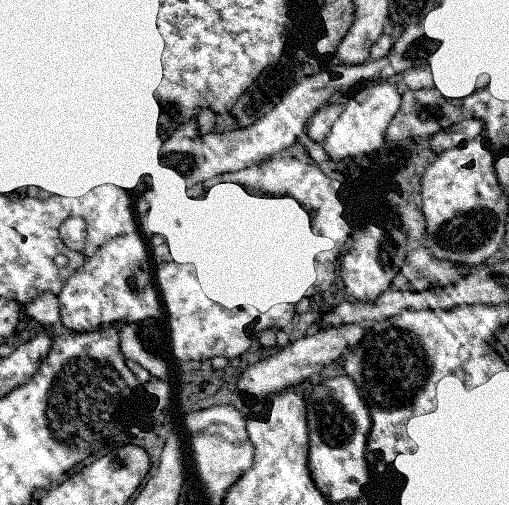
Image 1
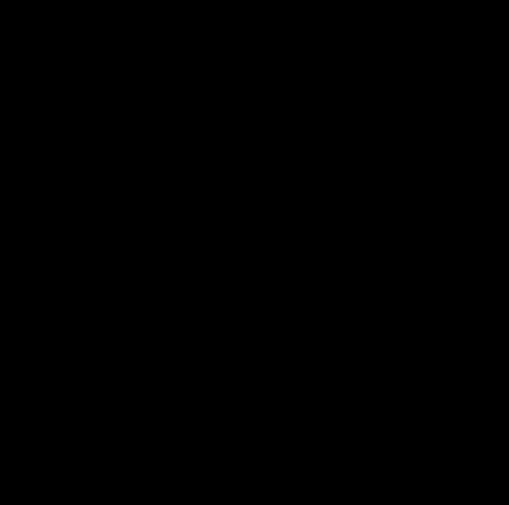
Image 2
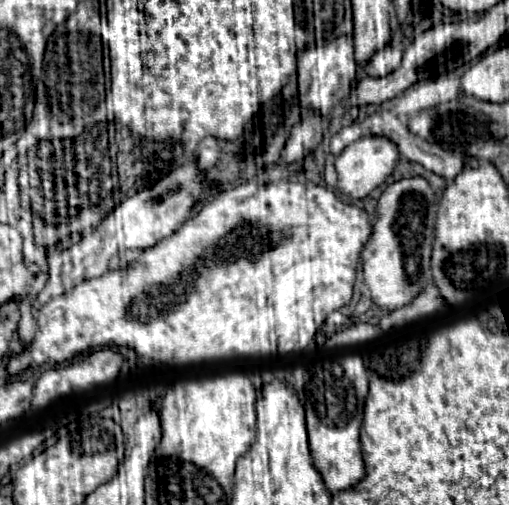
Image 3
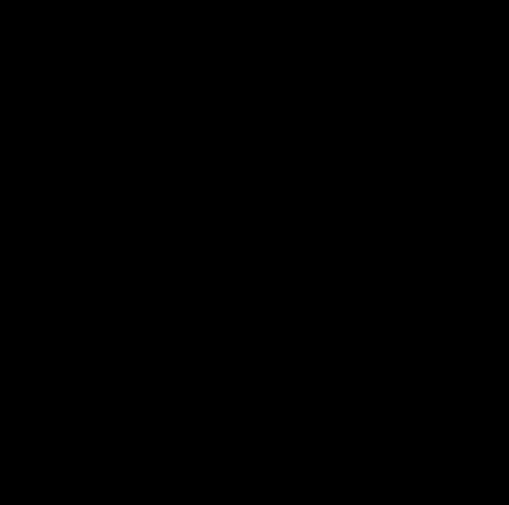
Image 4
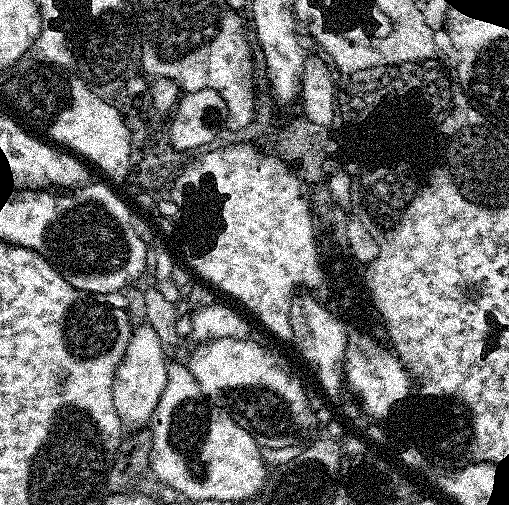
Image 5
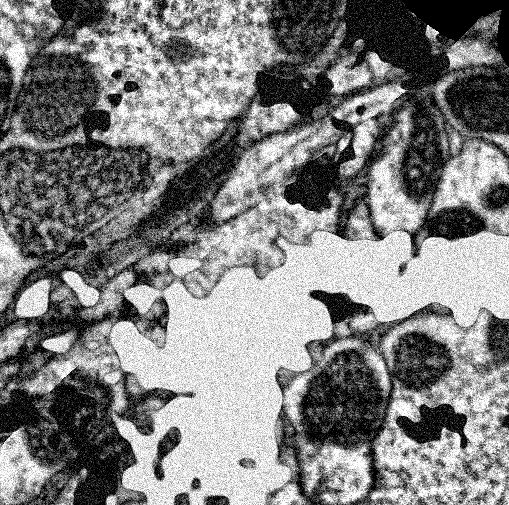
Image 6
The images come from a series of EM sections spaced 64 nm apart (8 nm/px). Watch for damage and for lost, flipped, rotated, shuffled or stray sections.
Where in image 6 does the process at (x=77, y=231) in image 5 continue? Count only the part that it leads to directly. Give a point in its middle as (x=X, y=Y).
(x=338, y=407)

